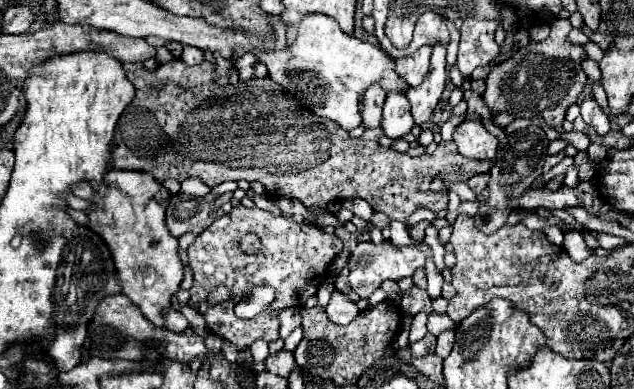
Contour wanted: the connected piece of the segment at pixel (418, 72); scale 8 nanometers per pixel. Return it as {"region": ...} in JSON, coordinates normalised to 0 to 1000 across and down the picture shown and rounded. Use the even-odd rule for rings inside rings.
{"region":[[[666,118],[666,123],[656,129],[653,139],[625,154],[625,185],[628,185],[647,221],[659,221],[659,216],[669,206],[669,195],[675,190],[678,139],[681,139],[681,118]]]}

